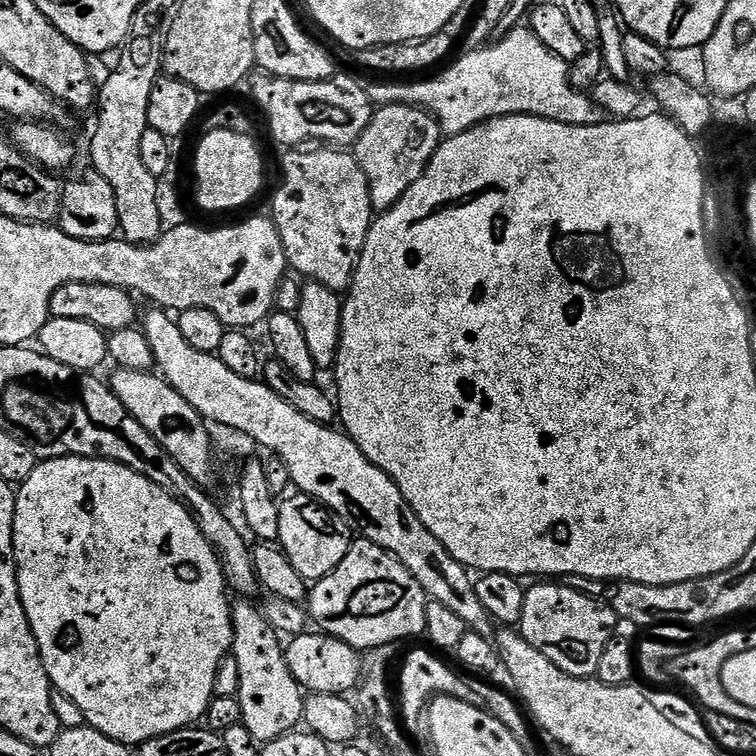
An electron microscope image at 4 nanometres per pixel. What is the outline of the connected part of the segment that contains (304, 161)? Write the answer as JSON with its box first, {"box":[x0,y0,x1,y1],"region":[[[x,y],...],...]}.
{"box":[270,146,374,294],"region":[[[316,146],[313,152],[308,150],[288,150],[284,156],[284,181],[280,184],[280,189],[276,192],[276,197],[272,200],[270,215],[272,221],[278,226],[278,234],[282,238],[282,246],[286,250],[288,267],[293,273],[307,278],[309,281],[326,286],[330,290],[344,294],[347,293],[348,285],[352,283],[352,275],[356,272],[356,263],[360,261],[360,255],[364,249],[364,243],[368,237],[368,232],[372,228],[374,213],[370,202],[370,186],[366,182],[366,174],[362,174],[362,166],[358,166],[355,155],[351,151],[341,150],[336,146]]]}

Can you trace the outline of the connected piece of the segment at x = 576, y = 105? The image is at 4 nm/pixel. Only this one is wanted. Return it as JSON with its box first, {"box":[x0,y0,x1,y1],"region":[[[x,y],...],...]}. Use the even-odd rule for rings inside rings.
{"box":[368,27,606,137],"region":[[[516,27],[505,37],[497,39],[485,47],[473,48],[465,53],[465,56],[458,57],[459,55],[457,55],[447,65],[449,68],[445,72],[437,71],[432,74],[437,74],[437,76],[432,76],[429,80],[416,78],[413,79],[416,80],[413,84],[371,85],[368,88],[368,97],[380,106],[414,104],[417,108],[425,108],[440,124],[441,133],[445,137],[457,136],[499,116],[545,116],[547,120],[557,120],[563,124],[605,123],[606,113],[594,101],[593,97],[588,94],[583,96],[582,93],[572,89],[572,84],[568,81],[569,61],[558,58],[558,54],[546,50],[546,46],[542,46],[542,42],[532,32],[531,27]]]}

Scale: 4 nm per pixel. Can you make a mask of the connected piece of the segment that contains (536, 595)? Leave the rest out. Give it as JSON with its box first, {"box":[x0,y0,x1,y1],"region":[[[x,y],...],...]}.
{"box":[518,582,618,678],"region":[[[536,582],[524,593],[522,618],[518,631],[542,650],[558,670],[571,676],[592,678],[596,676],[598,662],[602,662],[602,650],[612,639],[618,625],[618,617],[611,603],[595,600],[588,592],[579,592],[564,582]]]}

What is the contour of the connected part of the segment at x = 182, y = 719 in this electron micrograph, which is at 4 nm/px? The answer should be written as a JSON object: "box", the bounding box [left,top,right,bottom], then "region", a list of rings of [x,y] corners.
{"box":[14,456,232,746],"region":[[[54,456],[44,458],[37,463],[34,474],[30,474],[30,478],[23,480],[15,489],[16,493],[16,509],[14,510],[14,558],[16,559],[16,577],[18,578],[18,590],[22,598],[22,606],[26,610],[26,618],[32,627],[34,638],[38,642],[38,650],[42,658],[42,666],[48,675],[48,681],[51,682],[53,689],[62,694],[66,694],[66,698],[72,699],[78,706],[78,710],[82,710],[84,722],[87,727],[96,728],[102,734],[106,734],[110,738],[114,738],[118,742],[129,746],[139,746],[145,744],[147,740],[153,740],[159,736],[165,736],[171,732],[177,732],[183,728],[191,728],[199,725],[201,721],[207,717],[208,707],[212,701],[212,697],[216,695],[216,675],[218,674],[218,666],[224,660],[225,656],[232,651],[232,604],[229,589],[224,583],[224,575],[222,574],[222,566],[220,559],[216,557],[216,551],[210,546],[210,542],[206,542],[206,538],[198,530],[198,526],[194,522],[191,514],[184,509],[183,504],[178,503],[170,493],[162,490],[154,482],[150,482],[150,478],[146,478],[142,474],[138,474],[134,470],[130,470],[124,464],[119,464],[113,460],[102,460],[94,456]]]}

